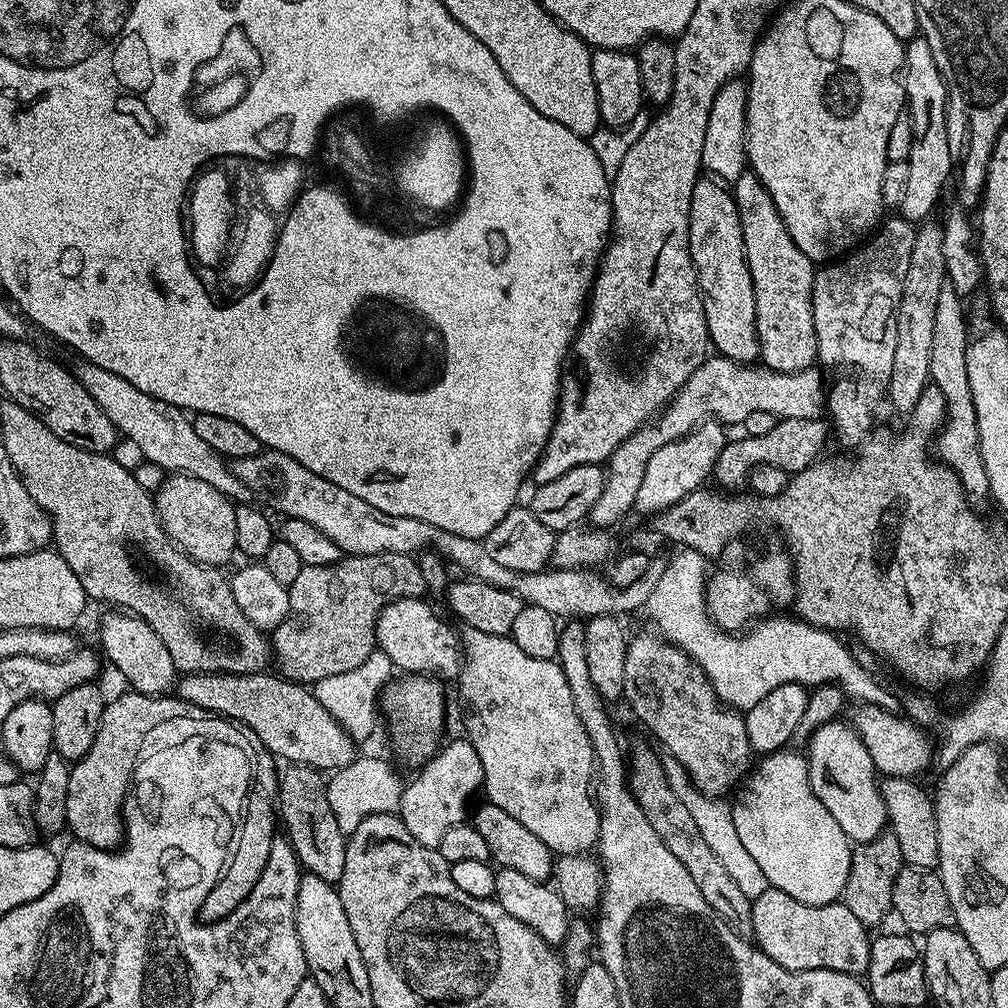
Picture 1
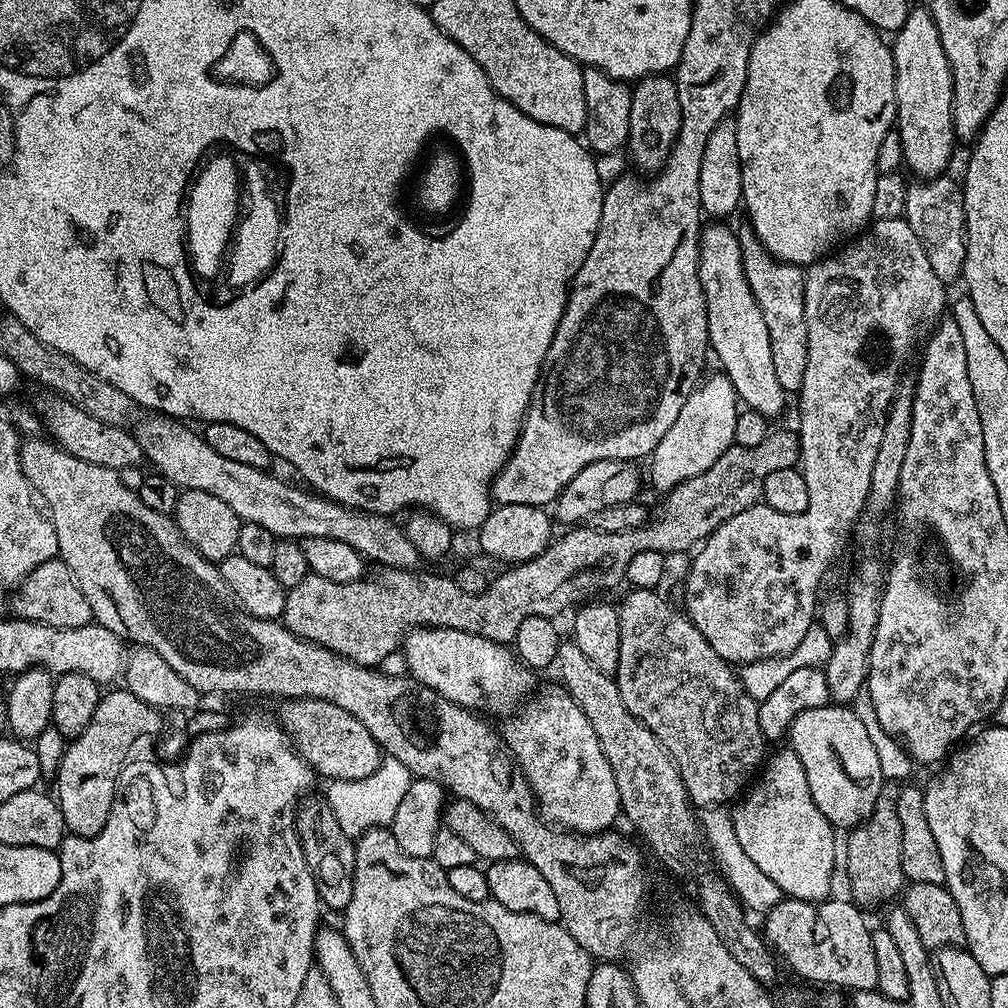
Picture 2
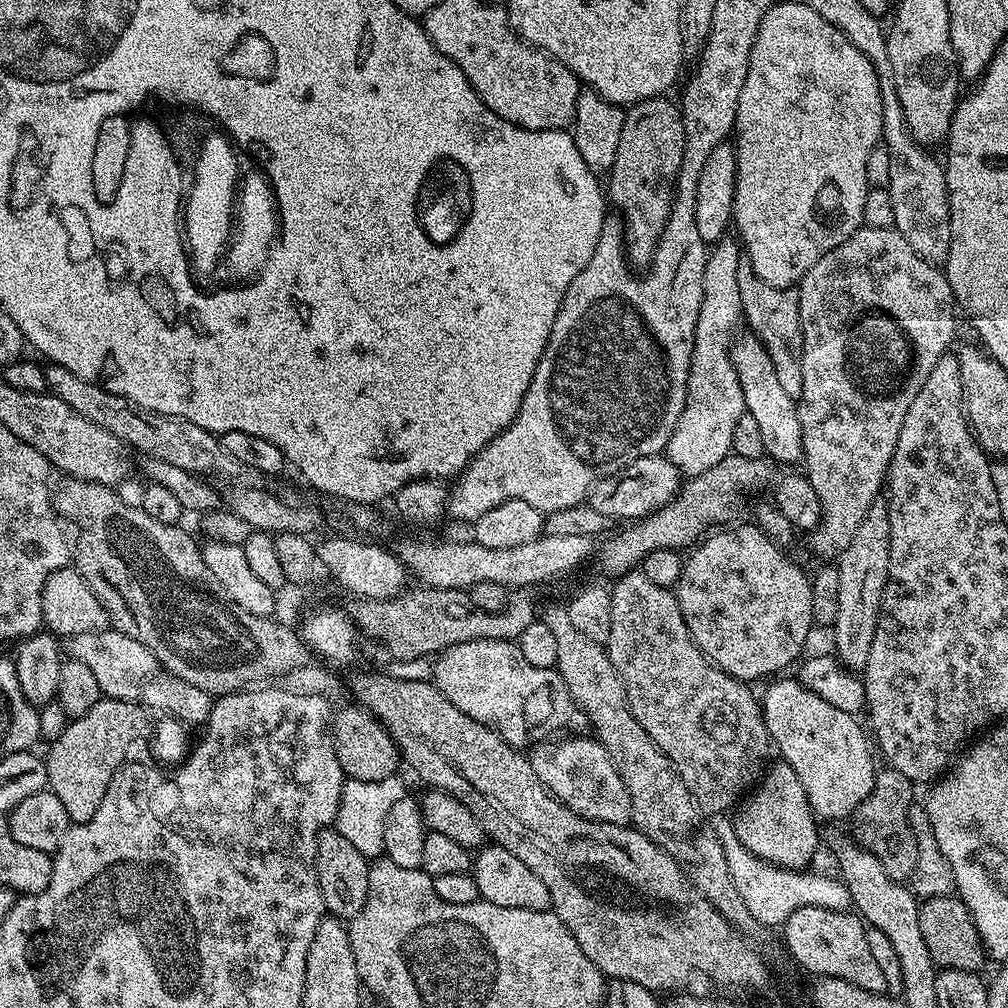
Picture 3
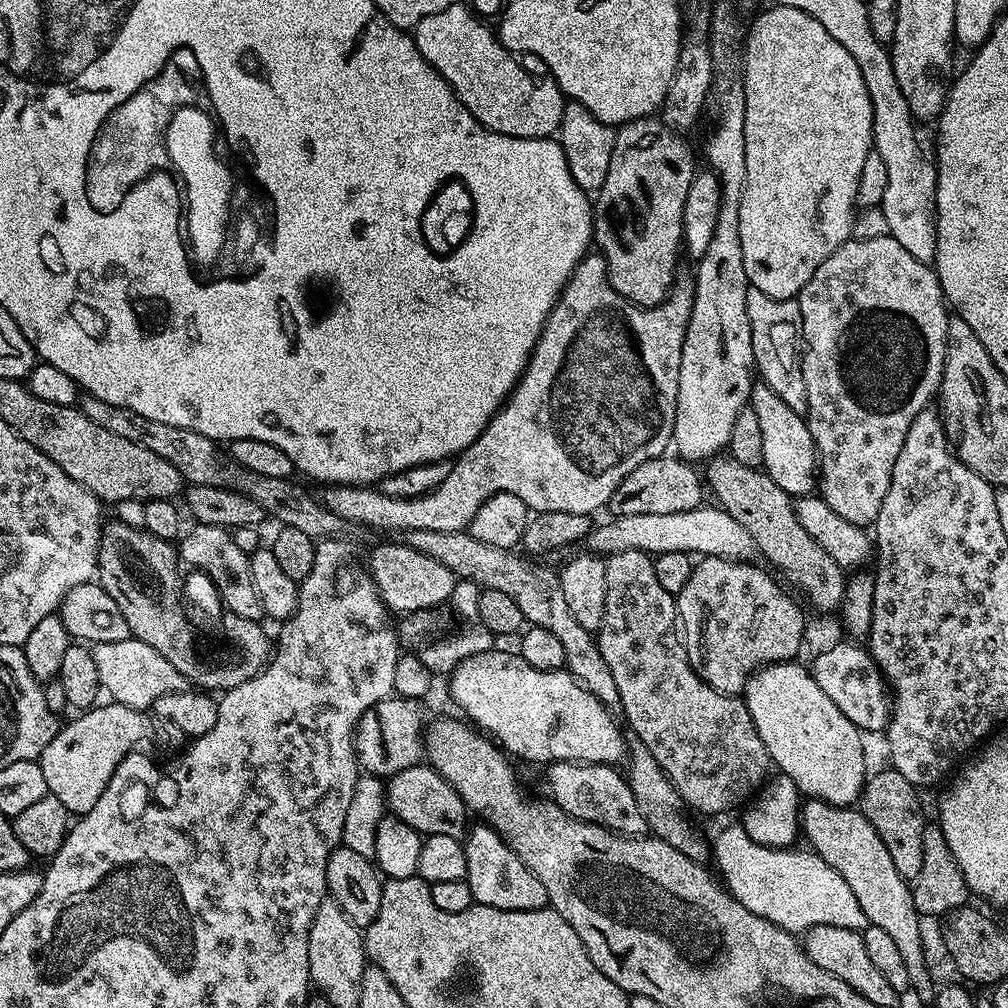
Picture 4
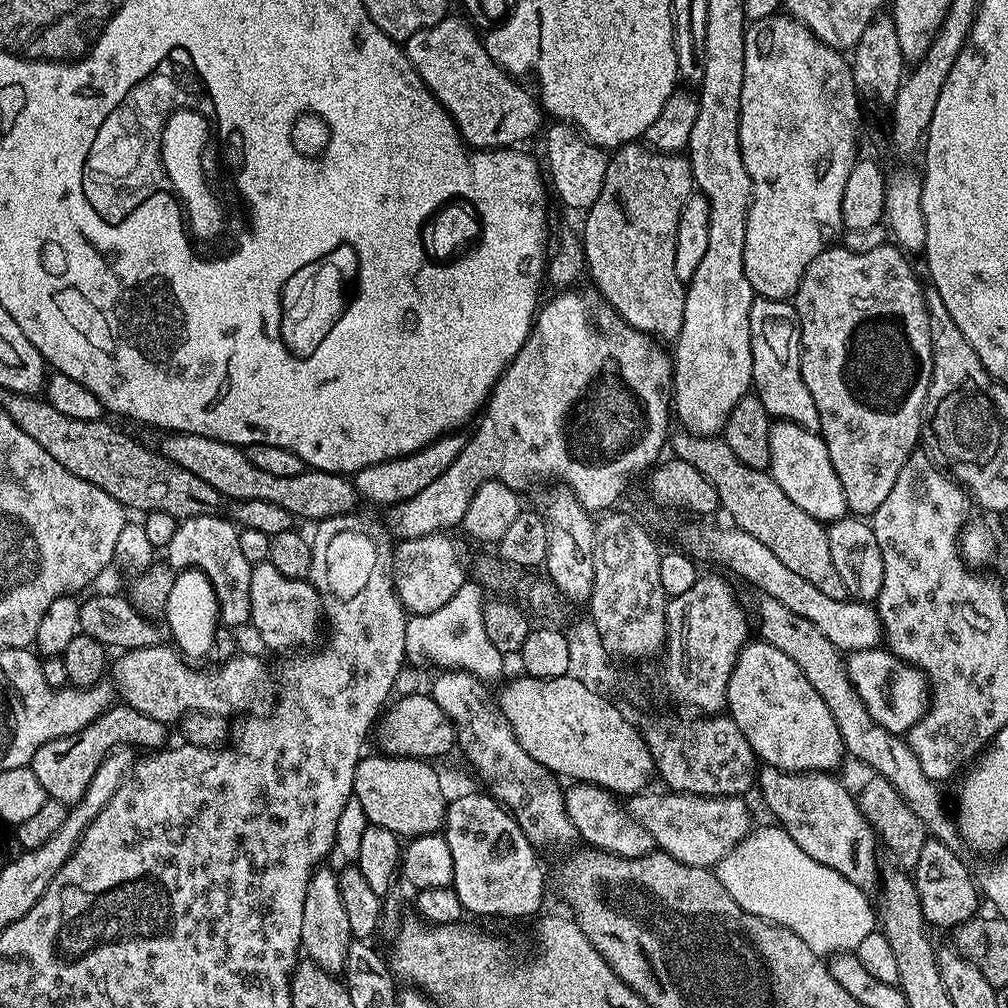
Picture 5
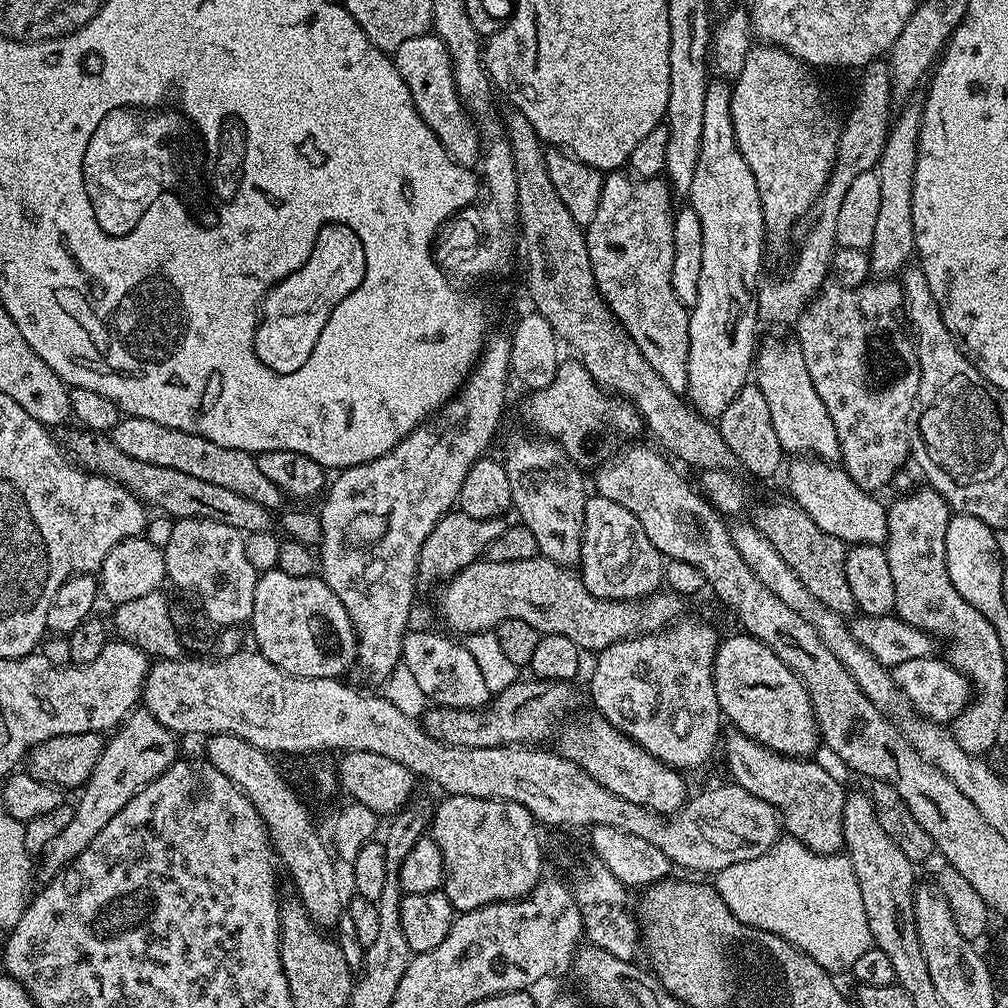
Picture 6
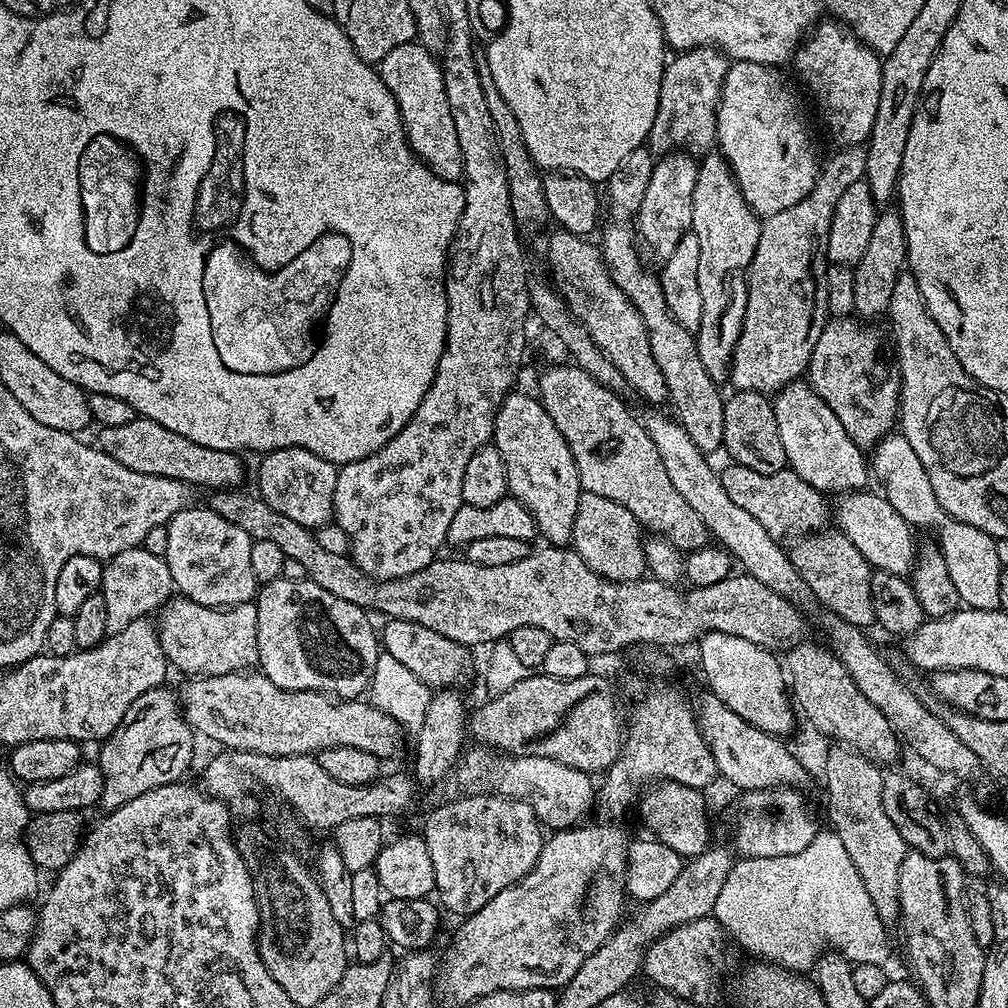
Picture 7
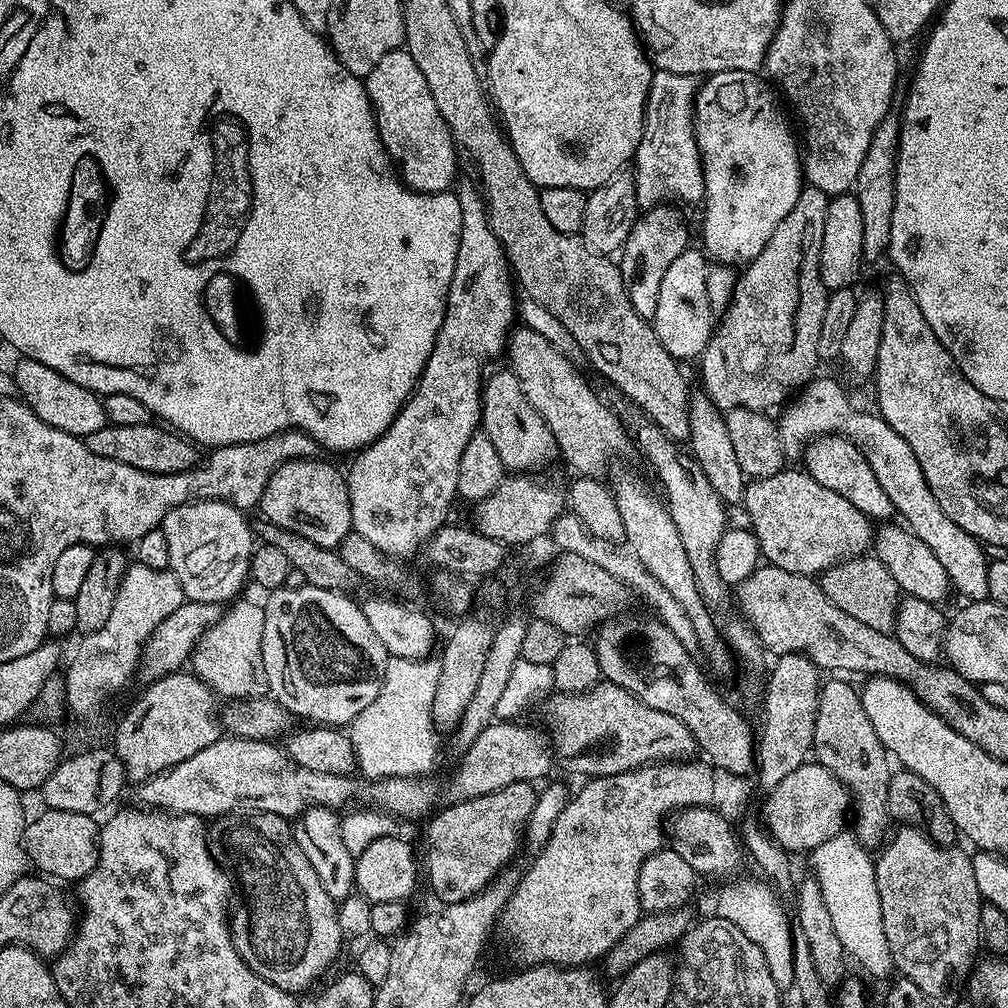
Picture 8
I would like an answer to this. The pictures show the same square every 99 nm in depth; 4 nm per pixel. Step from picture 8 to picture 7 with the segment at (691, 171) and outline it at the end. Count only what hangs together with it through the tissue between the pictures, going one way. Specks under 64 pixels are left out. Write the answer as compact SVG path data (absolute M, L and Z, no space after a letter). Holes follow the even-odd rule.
M711 46L690 48L673 57L664 65L658 114L654 114L654 126L650 126L647 147L656 154L677 150L707 154L713 151L716 143L716 107L730 61L719 48Z

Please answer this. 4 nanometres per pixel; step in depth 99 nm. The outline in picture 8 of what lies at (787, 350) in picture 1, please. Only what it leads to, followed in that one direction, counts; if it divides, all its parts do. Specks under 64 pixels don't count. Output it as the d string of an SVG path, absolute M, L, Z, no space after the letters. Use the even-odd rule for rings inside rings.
M838 435L818 436L803 449L803 467L814 478L826 486L826 490L834 490L834 494L842 494L850 506L854 506L863 516L873 522L884 522L893 515L893 508L885 491L878 484L877 475L859 452L858 447L846 437Z

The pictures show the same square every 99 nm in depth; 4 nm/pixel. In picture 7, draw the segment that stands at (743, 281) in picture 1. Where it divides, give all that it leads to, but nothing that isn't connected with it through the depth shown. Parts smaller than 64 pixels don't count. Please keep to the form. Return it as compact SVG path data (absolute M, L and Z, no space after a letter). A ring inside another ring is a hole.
M861 490L841 495L834 504L834 520L839 531L843 532L854 546L866 558L877 572L889 572L892 575L907 577L915 563L916 541L912 535L914 529L907 524L902 516L890 506L890 502L879 491Z

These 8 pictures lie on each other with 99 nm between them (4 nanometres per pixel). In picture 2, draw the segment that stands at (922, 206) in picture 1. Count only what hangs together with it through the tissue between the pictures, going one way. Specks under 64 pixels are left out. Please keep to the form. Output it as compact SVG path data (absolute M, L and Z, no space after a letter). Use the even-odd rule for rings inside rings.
M923 6L913 7L906 22L891 41L896 75L896 123L895 131L902 138L903 167L909 168L916 178L943 176L949 171L952 151L958 145L954 130L954 82L950 62L946 62L946 50L938 38L938 26Z

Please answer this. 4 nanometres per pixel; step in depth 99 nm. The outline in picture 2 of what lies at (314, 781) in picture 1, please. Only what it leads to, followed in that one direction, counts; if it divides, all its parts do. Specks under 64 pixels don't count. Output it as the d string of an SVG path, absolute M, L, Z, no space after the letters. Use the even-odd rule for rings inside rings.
M327 799L307 800L299 805L296 813L296 833L312 871L321 905L325 909L333 908L336 914L340 914L346 906L350 906L350 894L354 890L356 845L353 837L338 826L338 818L334 818L334 810L330 810Z

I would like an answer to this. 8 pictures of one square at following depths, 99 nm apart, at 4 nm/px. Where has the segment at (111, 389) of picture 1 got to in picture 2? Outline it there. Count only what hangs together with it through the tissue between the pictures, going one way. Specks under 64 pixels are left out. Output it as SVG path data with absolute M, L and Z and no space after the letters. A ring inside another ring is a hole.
M152 414L149 417L149 420L142 421L137 428L134 428L136 441L142 446L145 461L149 465L152 463L156 467L153 469L159 475L170 478L170 482L174 482L177 488L206 490L206 494L214 494L214 498L222 498L222 502L226 502L226 506L230 506L230 510L234 510L234 514L238 514L240 521L246 524L266 526L266 530L270 530L270 534L277 538L295 541L302 541L306 538L338 538L338 542L346 542L350 546L354 546L354 550L358 550L358 554L364 557L365 561L372 563L373 560L373 565L405 570L416 570L421 567L421 549L417 548L415 539L409 533L407 536L395 524L395 519L378 516L375 512L362 512L347 508L344 504L339 504L336 500L329 500L307 487L295 488L294 485L287 484L286 481L279 480L276 476L271 476L273 474L271 471L246 466L243 462L230 462L230 458L222 458L222 454L210 450L203 435L199 431L191 432L188 429L191 427L187 423L163 414Z

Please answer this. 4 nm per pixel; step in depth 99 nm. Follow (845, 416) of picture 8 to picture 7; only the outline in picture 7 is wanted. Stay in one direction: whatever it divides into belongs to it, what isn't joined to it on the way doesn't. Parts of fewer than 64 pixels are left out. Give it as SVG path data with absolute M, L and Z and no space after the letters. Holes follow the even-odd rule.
M902 434L885 436L871 451L870 468L873 477L877 477L881 484L882 495L903 520L913 529L928 530L935 534L936 545L943 554L947 573L953 579L961 603L967 608L997 611L1000 606L999 579L1004 566L998 560L996 541L984 530L958 522L946 514L909 440Z

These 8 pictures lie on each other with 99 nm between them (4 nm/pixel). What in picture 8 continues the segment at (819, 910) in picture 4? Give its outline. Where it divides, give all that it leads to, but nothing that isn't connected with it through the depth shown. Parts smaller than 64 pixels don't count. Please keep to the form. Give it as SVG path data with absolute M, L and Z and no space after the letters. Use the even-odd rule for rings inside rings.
M851 831L839 832L830 842L822 842L810 854L811 871L822 886L822 898L826 898L826 910L834 918L834 930L842 938L842 946L872 976L893 975L894 965L890 945L886 942L886 930L882 930L882 902L878 898L876 861L869 849L856 841ZM756 879L757 881L739 880L725 883L728 885L721 890L720 897L716 900L715 915L734 922L734 926L738 926L738 930L742 930L742 934L746 934L746 938L750 938L750 942L757 944L762 951L772 957L769 959L768 965L770 974L774 974L777 981L791 981L793 929L784 928L783 910L776 904L768 904L770 888L767 883L761 882L759 879Z

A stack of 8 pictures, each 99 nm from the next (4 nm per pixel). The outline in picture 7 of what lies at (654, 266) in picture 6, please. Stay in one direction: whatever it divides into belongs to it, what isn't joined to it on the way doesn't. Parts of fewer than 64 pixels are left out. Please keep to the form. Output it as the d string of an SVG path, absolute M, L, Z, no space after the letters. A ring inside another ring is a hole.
M624 224L610 225L604 232L604 241L599 241L598 247L604 254L604 261L614 282L622 294L630 298L644 320L650 338L650 352L654 354L654 362L658 362L658 370L662 370L662 378L666 378L668 400L672 404L671 411L675 420L680 423L682 430L686 430L686 434L690 434L698 450L705 454L719 453L724 447L726 430L725 397L720 396L721 385L712 380L710 374L706 374L706 366L702 366L702 358L698 355L695 335L670 314L662 294L659 275L644 269L640 261L642 252L633 229Z

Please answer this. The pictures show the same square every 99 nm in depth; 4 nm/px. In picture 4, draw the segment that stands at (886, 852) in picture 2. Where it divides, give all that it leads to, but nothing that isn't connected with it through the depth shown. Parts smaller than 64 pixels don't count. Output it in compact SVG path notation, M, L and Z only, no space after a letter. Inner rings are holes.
M887 766L881 773L868 776L864 782L864 791L860 794L858 811L868 819L870 826L886 846L894 870L905 880L911 882L922 867L922 834L924 833L925 817L920 817L920 796L917 785L902 778L896 769Z

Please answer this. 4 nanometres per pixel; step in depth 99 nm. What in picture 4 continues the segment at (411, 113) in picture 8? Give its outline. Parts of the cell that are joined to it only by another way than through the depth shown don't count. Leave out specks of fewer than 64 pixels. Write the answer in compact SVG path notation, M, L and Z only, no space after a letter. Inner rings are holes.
M449 3L446 10L438 14L430 14L430 18L422 18L414 29L414 39L422 58L435 72L438 72L454 90L454 94L474 114L478 123L492 132L501 132L507 136L518 138L534 138L542 140L552 138L559 133L560 123L564 117L566 97L564 91L551 78L535 80L522 65L517 57L505 48L499 35L487 28L485 21L477 16L467 3Z

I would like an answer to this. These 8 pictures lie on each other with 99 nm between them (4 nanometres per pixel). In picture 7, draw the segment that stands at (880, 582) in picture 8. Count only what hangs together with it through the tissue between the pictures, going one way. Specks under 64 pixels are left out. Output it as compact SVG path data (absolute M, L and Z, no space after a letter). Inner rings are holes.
M839 530L804 534L793 544L796 545L790 548L792 561L812 591L815 603L825 604L823 607L827 611L854 626L871 629L876 624L874 598L871 596L874 569L866 562L866 558L862 558L858 546L854 546L854 542L850 542L850 538L846 538Z

